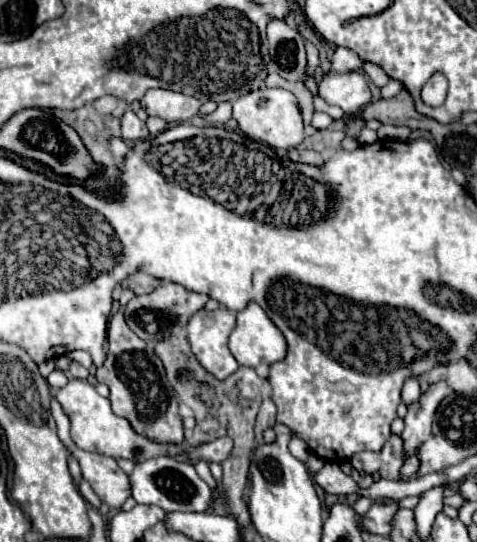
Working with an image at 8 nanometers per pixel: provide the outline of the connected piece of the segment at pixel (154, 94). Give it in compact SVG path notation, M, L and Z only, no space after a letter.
M150 89L140 99L140 105L148 115L162 117L168 123L182 123L198 113L202 101L166 89Z

